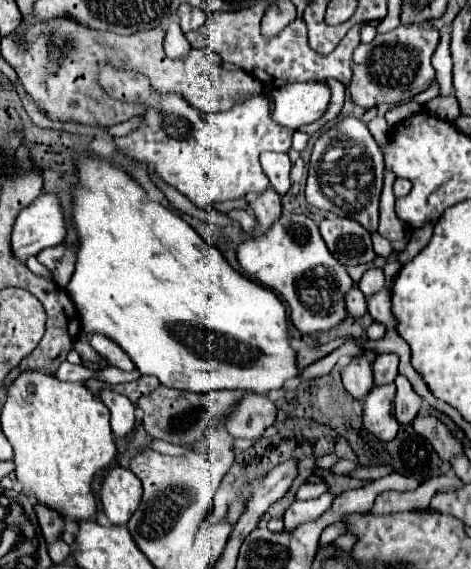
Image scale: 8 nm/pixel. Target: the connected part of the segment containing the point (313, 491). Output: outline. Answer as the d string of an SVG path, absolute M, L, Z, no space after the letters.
M304 483L296 491L296 499L314 499L314 497L320 497L324 491L326 491L324 483Z

